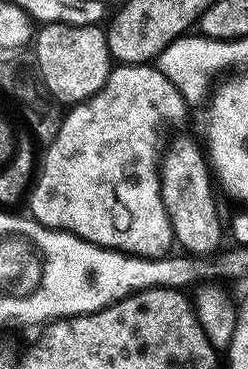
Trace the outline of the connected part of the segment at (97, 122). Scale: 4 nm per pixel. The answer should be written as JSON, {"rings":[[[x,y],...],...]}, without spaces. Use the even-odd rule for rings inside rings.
{"rings":[[[116,64],[101,91],[66,110],[57,139],[42,150],[37,180],[29,190],[30,216],[50,229],[72,233],[94,245],[131,253],[135,257],[162,257],[173,245],[169,215],[160,189],[159,124],[175,121],[185,110],[182,95],[154,64]]]}

